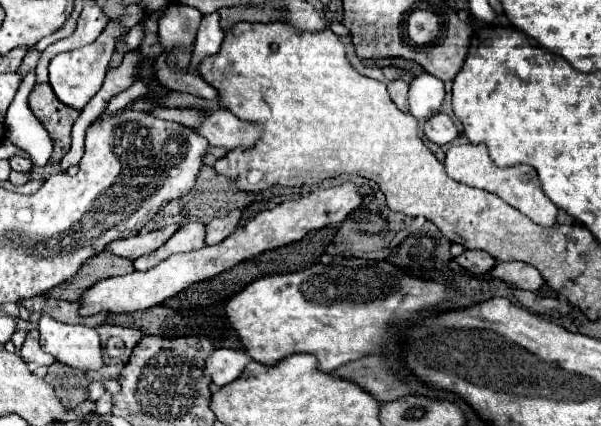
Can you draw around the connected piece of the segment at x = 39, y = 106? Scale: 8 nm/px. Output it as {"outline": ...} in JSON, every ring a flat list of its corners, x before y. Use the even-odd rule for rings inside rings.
{"outline":[[37,83,33,87,29,95,29,107,55,141,51,161,59,161,71,147,71,127,79,117,79,111,59,103,49,83]]}

